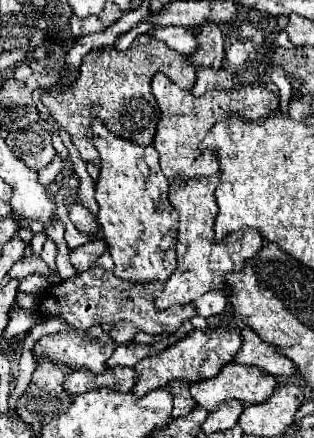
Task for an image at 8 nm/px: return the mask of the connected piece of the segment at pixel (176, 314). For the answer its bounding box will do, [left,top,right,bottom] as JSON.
[38,252,228,336]

